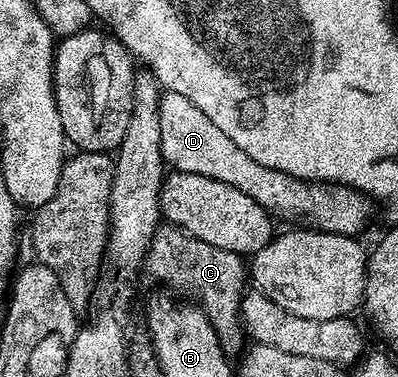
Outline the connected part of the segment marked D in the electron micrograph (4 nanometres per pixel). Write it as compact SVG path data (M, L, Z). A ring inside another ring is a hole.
M168 90L159 95L159 120L161 122L161 152L163 161L172 171L180 174L209 176L235 188L241 188L268 212L283 218L304 218L308 227L333 234L359 236L371 218L372 199L354 186L340 186L337 182L312 182L309 178L289 176L280 170L257 164L193 100L181 92Z

